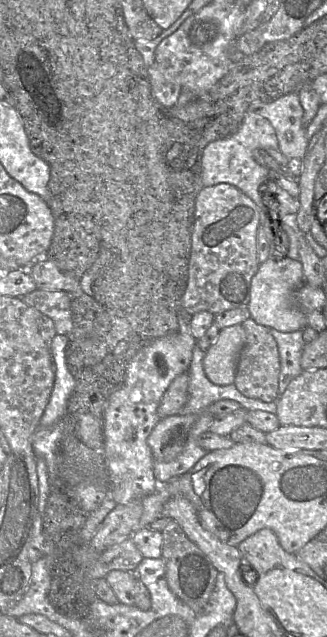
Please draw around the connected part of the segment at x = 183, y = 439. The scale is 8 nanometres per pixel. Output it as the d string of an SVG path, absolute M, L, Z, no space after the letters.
M191 414L160 420L147 440L153 459L159 462L173 461L182 452L197 419L198 415Z

